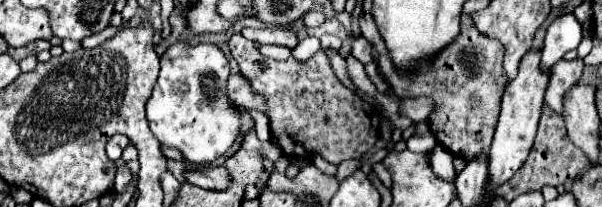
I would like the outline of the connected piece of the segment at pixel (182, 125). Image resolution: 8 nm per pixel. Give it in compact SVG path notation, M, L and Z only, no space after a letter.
M175 43L167 49L167 53L161 57L161 75L153 87L153 95L147 101L147 119L153 135L159 139L159 143L167 147L175 147L183 153L183 157L195 165L207 165L221 157L239 135L239 113L233 105L227 101L227 77L229 77L229 61L223 55L223 51L217 45L211 43L199 43L199 45L185 45Z

